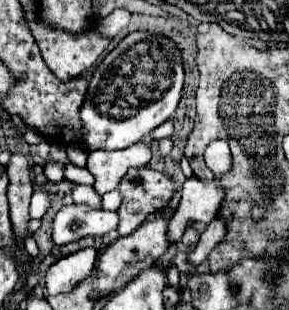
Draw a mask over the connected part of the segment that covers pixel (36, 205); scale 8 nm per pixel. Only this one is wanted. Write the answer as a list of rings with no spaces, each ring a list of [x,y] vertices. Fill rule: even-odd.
[[[35,189],[33,191],[33,199],[31,199],[31,207],[29,207],[31,219],[41,219],[47,213],[49,207],[51,207],[49,193],[45,189]]]

